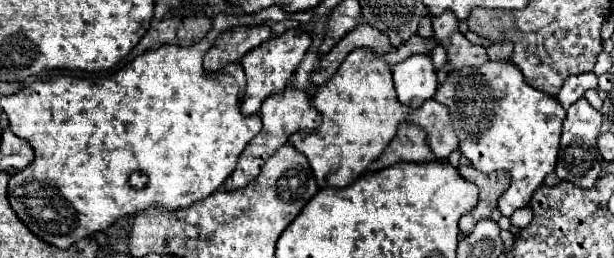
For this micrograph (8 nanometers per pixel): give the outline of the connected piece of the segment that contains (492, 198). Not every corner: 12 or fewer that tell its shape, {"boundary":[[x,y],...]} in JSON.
{"boundary":[[476,167],[458,171],[478,185],[478,205],[462,215],[460,231],[468,235],[478,219],[490,217],[510,185],[508,171],[480,173]]}

